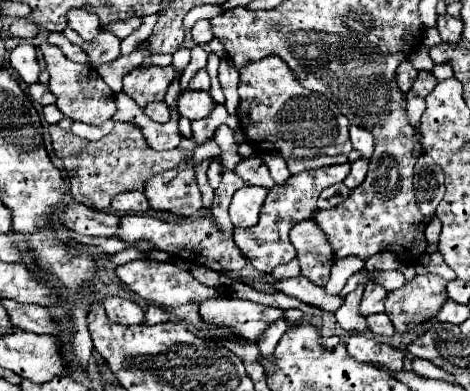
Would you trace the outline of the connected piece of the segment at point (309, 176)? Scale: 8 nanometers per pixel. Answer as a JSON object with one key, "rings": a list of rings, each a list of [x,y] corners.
{"rings":[[[339,164],[339,166],[327,166],[327,168],[319,168],[319,170],[305,170],[301,174],[291,176],[287,182],[277,184],[273,190],[269,190],[267,194],[267,202],[263,204],[261,210],[261,218],[257,222],[257,226],[251,228],[235,228],[233,230],[233,242],[237,244],[237,248],[243,252],[243,256],[259,270],[259,272],[271,272],[275,266],[287,264],[295,258],[295,248],[289,242],[289,230],[301,222],[313,216],[315,208],[317,208],[317,198],[321,194],[321,190],[325,190],[331,184],[343,182],[349,174],[351,166],[349,164]]]}

